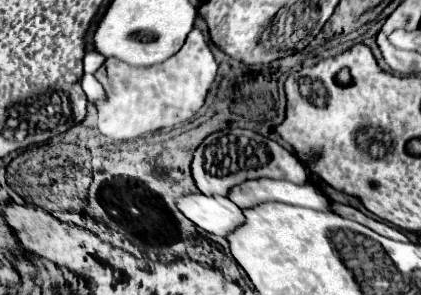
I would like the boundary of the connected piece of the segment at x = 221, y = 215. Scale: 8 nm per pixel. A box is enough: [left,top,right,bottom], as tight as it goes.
[178,193,244,237]

